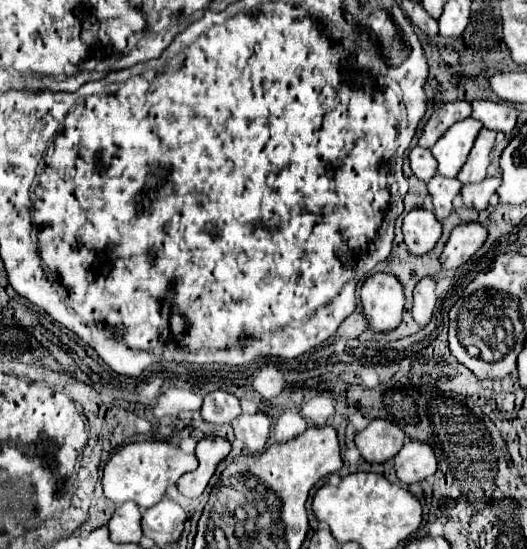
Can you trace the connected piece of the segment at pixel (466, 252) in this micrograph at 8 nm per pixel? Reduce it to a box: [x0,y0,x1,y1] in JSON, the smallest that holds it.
[439,223,487,269]

